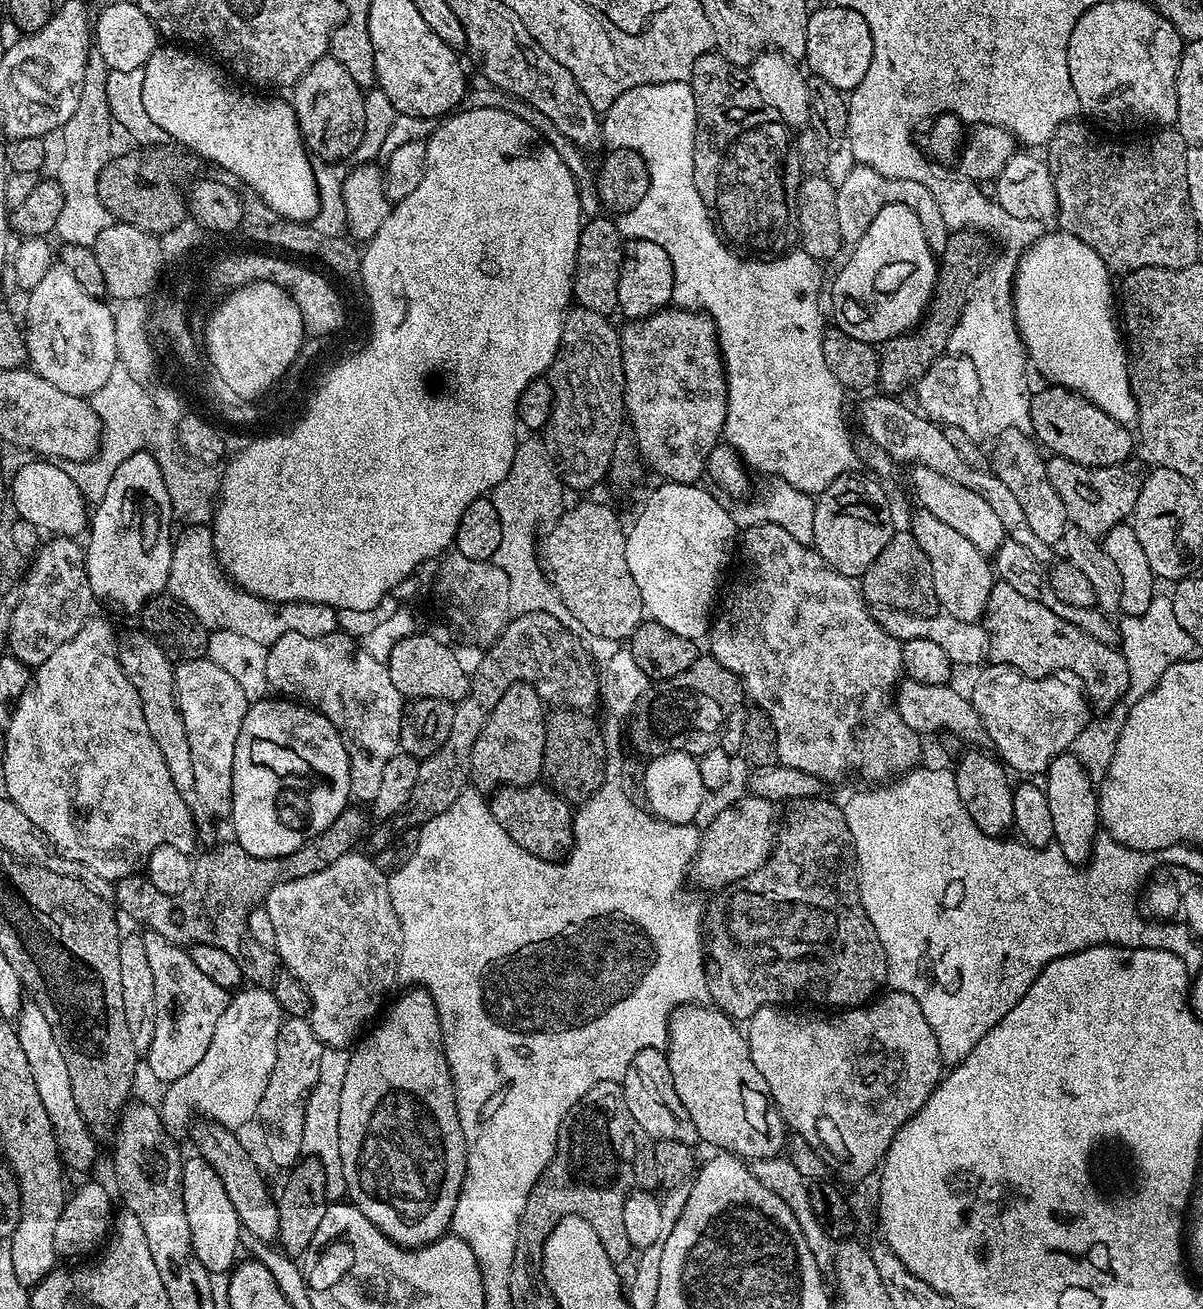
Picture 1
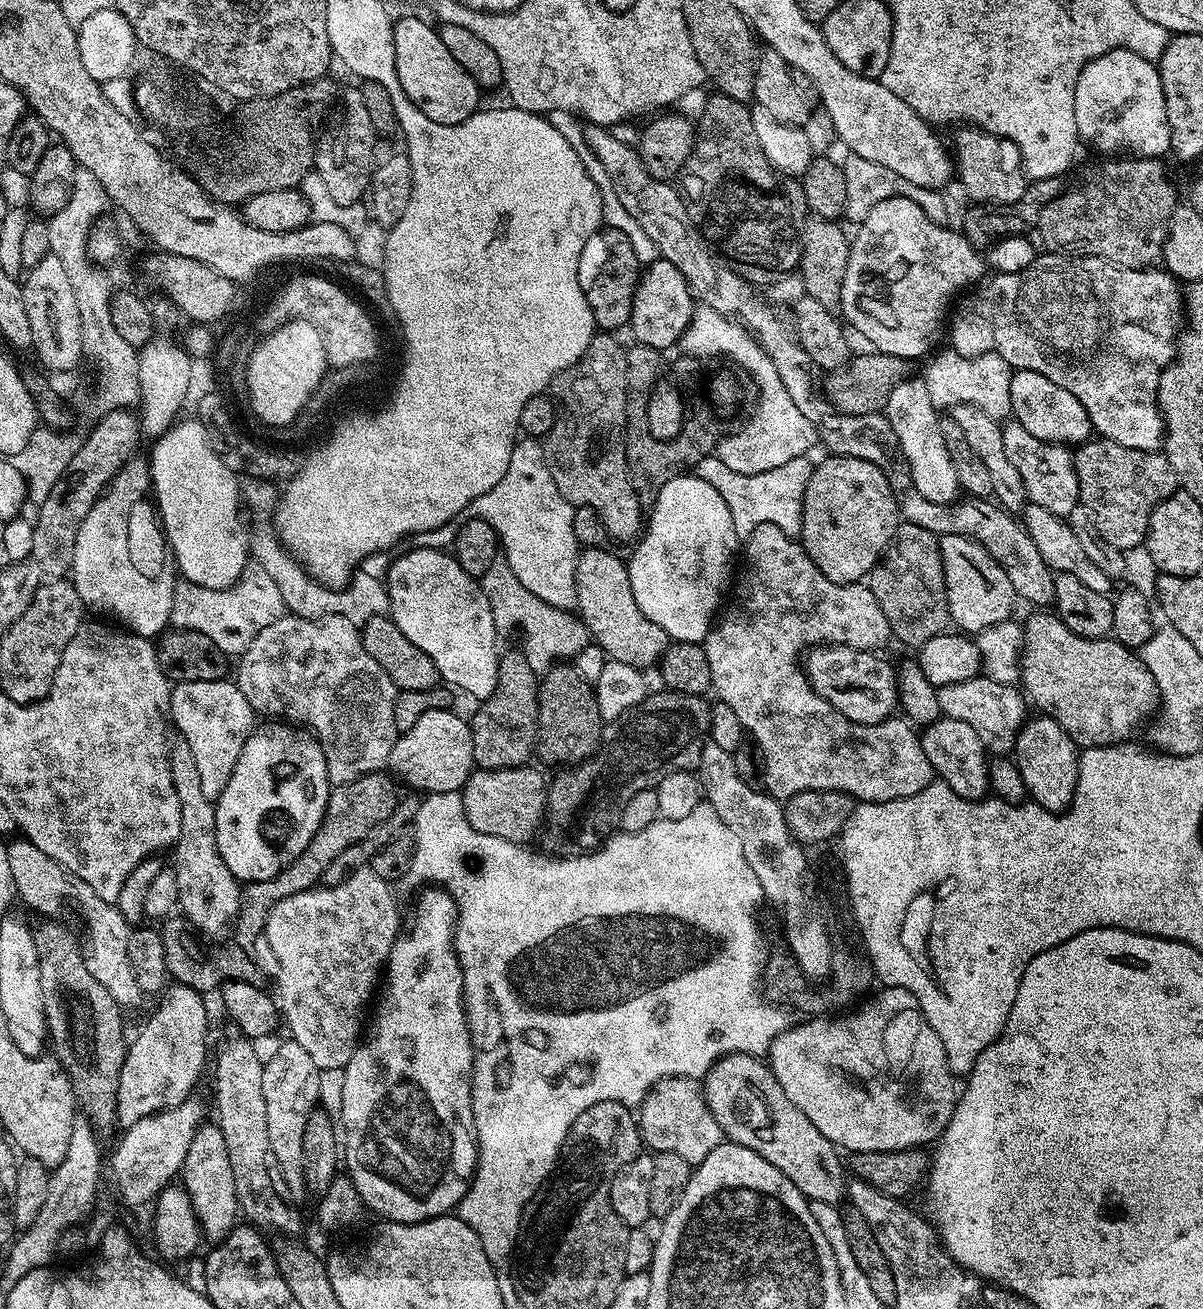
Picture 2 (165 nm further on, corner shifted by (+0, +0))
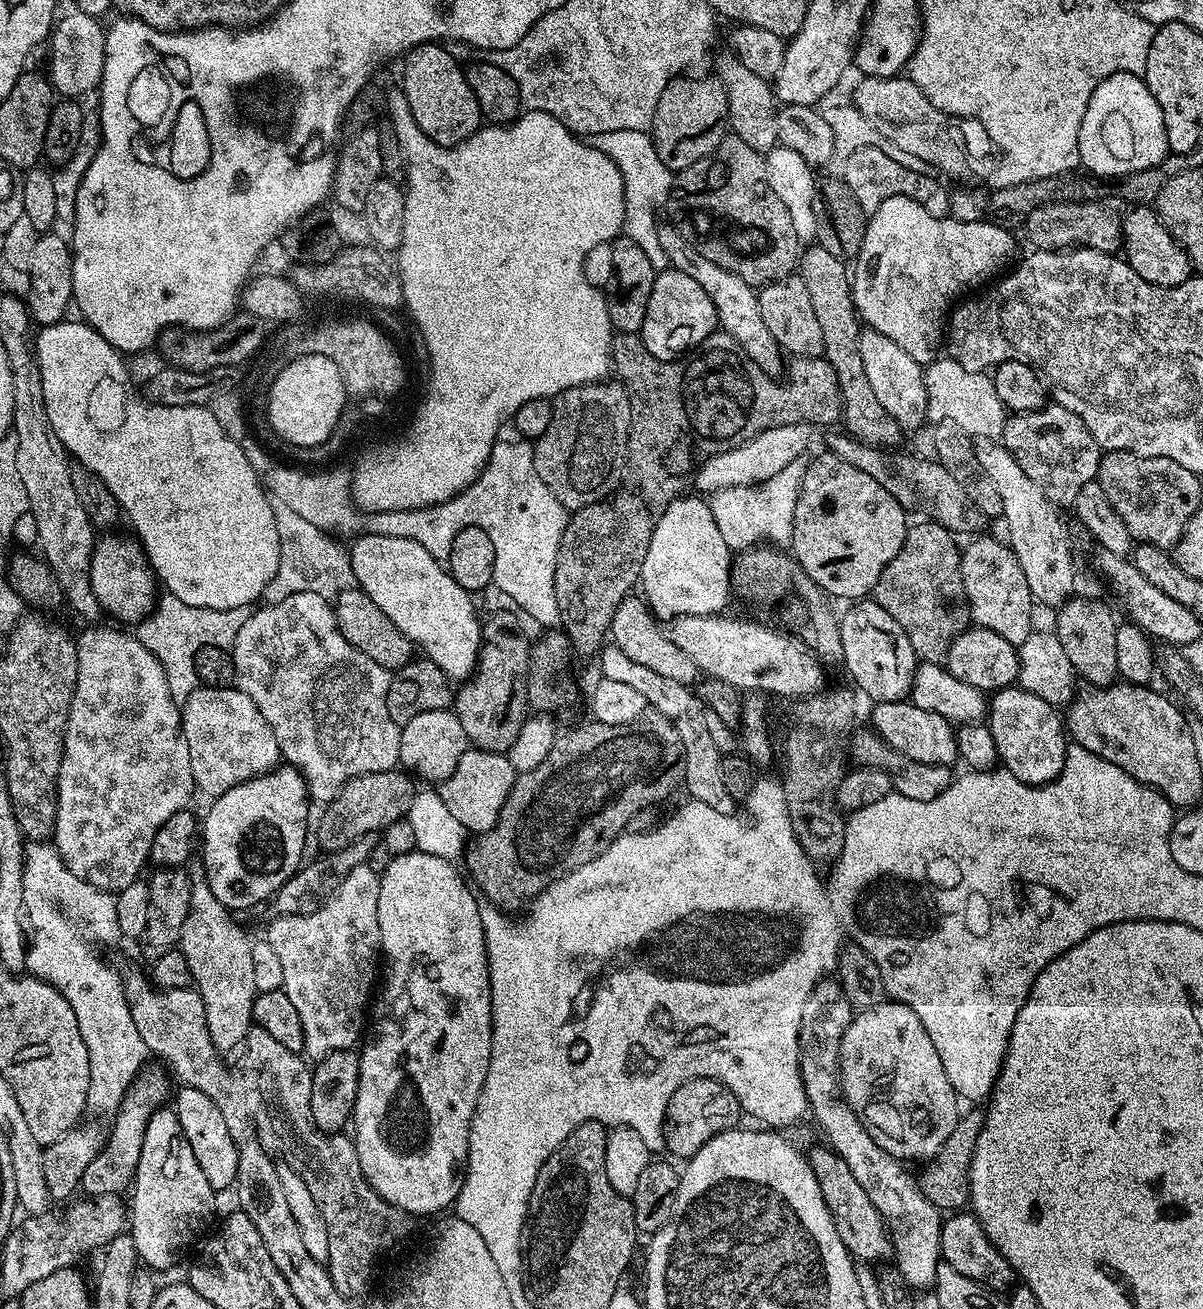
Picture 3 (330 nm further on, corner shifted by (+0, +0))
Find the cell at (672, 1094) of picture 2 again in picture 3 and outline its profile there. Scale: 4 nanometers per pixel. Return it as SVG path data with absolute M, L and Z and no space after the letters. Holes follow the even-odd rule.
M710 1078L688 1080L670 1098L664 1114L664 1147L673 1157L690 1158L718 1134L728 1132L741 1123L742 1113L738 1098L726 1086Z

